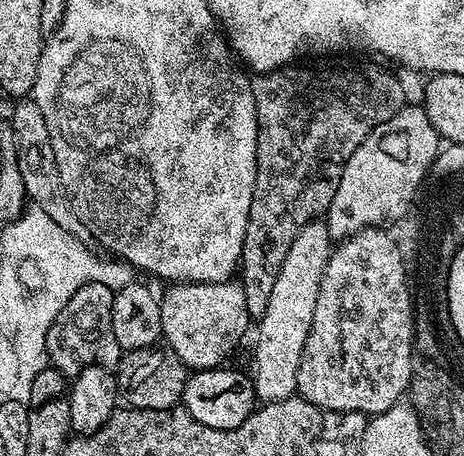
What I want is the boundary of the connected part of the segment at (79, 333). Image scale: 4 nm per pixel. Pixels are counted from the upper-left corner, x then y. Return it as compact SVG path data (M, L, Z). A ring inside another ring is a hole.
M91 282L74 296L58 312L58 316L50 324L46 336L48 361L53 367L65 376L74 376L88 366L106 366L116 368L122 357L118 340L114 340L114 324L112 323L112 305L114 304L114 291L106 288L106 284Z

